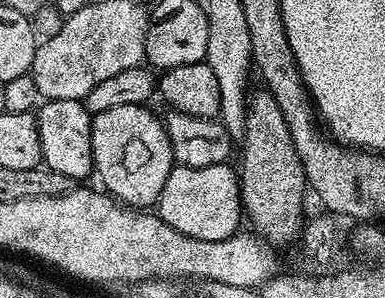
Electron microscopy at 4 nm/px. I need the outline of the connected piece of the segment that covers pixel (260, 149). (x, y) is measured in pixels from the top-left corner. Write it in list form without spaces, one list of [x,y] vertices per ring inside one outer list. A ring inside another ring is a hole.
[[[266,89],[256,91],[246,102],[244,137],[239,143],[242,208],[254,227],[252,230],[270,246],[280,247],[298,240],[302,234],[308,179],[274,95]]]

